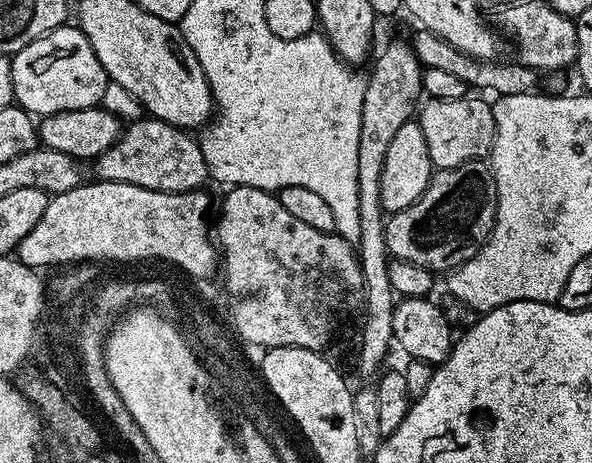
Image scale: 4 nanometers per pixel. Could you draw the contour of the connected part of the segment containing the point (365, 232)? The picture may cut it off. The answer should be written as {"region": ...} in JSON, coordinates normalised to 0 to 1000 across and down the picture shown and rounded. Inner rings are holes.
{"region":[[[666,89],[652,99],[649,110],[637,123],[628,153],[620,160],[613,201],[611,263],[605,300],[605,447],[606,473],[610,475],[611,508],[601,523],[603,553],[615,603],[615,702],[611,706],[611,737],[605,762],[605,806],[615,823],[630,821],[647,795],[645,784],[662,749],[664,730],[664,663],[669,652],[669,635],[659,620],[657,577],[659,549],[650,525],[649,479],[652,462],[644,447],[644,378],[645,359],[650,352],[654,320],[666,300],[667,285],[682,266],[694,259],[704,238],[711,205],[715,203],[715,143],[704,127],[691,91]]]}

